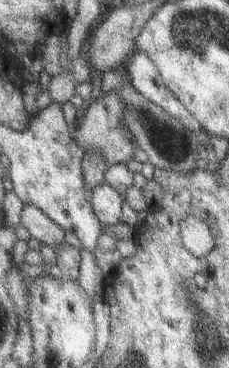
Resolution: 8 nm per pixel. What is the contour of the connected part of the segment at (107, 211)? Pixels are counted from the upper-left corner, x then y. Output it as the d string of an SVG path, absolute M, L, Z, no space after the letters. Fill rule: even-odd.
M106 183L92 189L93 212L104 226L119 223L124 202L125 199Z

